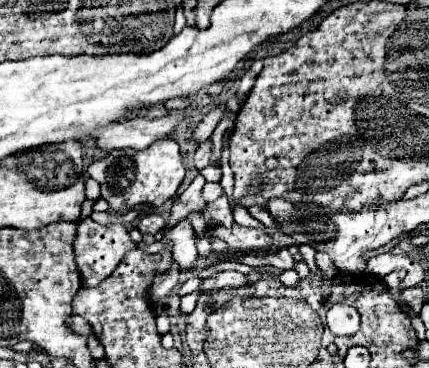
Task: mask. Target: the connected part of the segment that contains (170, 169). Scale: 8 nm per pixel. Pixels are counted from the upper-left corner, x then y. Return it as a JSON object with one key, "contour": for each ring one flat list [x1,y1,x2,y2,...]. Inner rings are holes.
{"contour":[[157,139,143,151,135,149,113,151,105,159,91,163,87,173,95,181,99,181,101,197,109,203,113,211,129,211,143,203,159,207,167,199,175,197,185,177,185,167,183,157,179,153,179,145,173,139]]}

